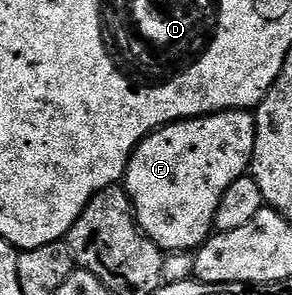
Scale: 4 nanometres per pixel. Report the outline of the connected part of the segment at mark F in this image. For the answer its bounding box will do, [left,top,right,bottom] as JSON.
[125,110,255,252]

